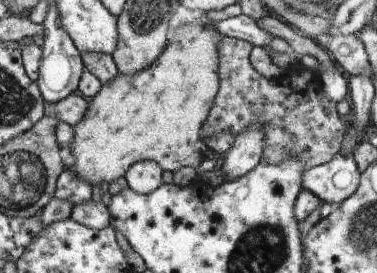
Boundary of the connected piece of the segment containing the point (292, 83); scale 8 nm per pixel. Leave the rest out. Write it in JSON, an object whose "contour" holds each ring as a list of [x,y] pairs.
{"contour":[[[222,37],[218,45],[218,95],[214,101],[213,109],[209,111],[209,119],[201,129],[202,140],[210,135],[220,135],[230,131],[236,136],[248,127],[260,126],[264,131],[264,151],[261,161],[264,163],[280,163],[294,155],[306,169],[329,162],[341,150],[343,139],[348,130],[348,125],[340,121],[336,103],[330,101],[322,89],[319,75],[312,69],[295,61],[291,66],[288,77],[282,81],[277,74],[274,77],[258,74],[250,63],[250,55],[255,46],[247,41],[232,37]]]}

